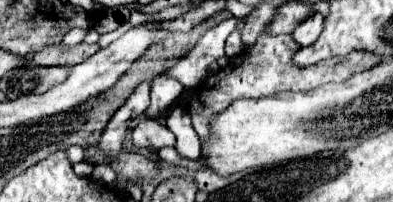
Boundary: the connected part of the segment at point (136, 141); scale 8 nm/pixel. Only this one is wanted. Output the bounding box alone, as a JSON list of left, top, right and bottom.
[132,118,176,150]

